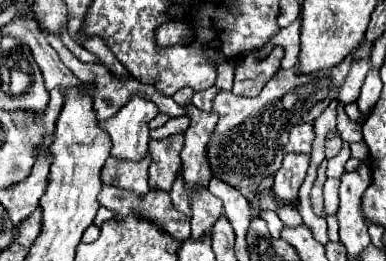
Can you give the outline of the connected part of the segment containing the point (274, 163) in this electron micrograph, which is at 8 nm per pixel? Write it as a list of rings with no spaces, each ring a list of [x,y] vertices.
[[[346,57],[338,67],[316,71],[310,75],[298,75],[294,67],[280,68],[276,75],[266,83],[261,94],[256,97],[237,97],[232,91],[220,91],[214,97],[214,111],[220,115],[220,121],[214,129],[212,141],[208,143],[208,163],[214,173],[214,177],[226,181],[228,185],[238,187],[238,191],[250,201],[256,209],[272,209],[276,211],[276,199],[272,191],[262,191],[262,195],[256,199],[256,187],[258,183],[276,173],[280,169],[280,148],[283,148],[289,139],[290,127],[296,125],[296,121],[308,121],[308,105],[318,105],[318,89],[340,89],[348,71],[350,71],[350,57]]]

